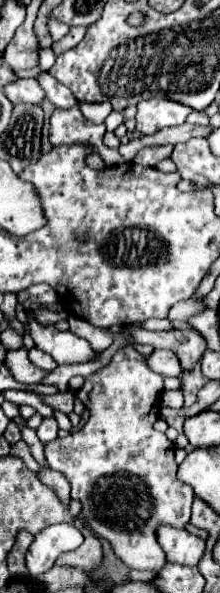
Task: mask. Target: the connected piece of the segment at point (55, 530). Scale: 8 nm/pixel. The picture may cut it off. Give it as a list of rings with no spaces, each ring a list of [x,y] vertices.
[[[71,523],[51,525],[33,537],[27,549],[25,563],[33,575],[41,575],[55,565],[55,559],[63,551],[73,551],[83,543],[83,535]]]

